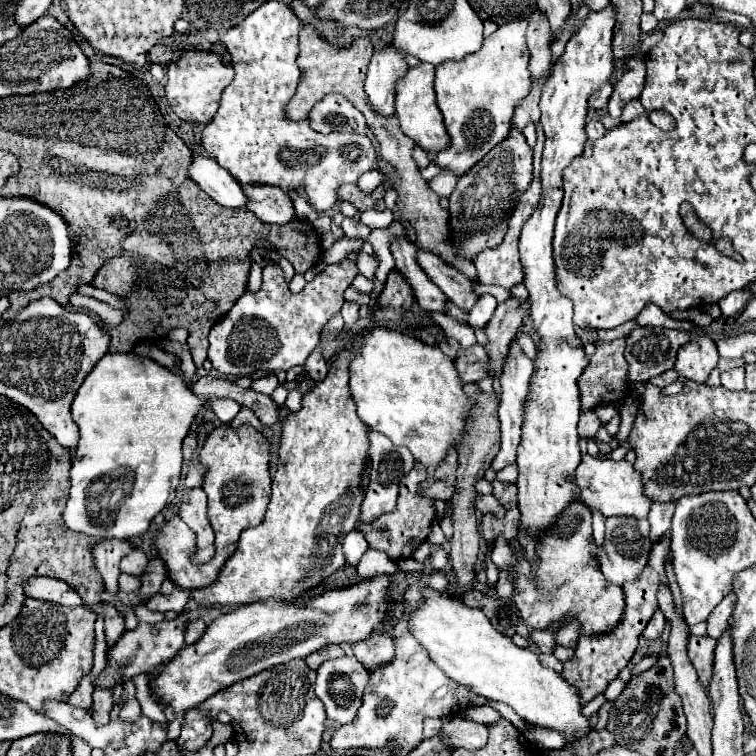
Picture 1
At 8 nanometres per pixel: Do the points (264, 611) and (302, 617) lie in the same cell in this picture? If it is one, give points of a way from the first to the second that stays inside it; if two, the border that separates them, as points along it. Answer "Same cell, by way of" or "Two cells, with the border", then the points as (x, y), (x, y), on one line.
Same cell, by way of (283, 612)

